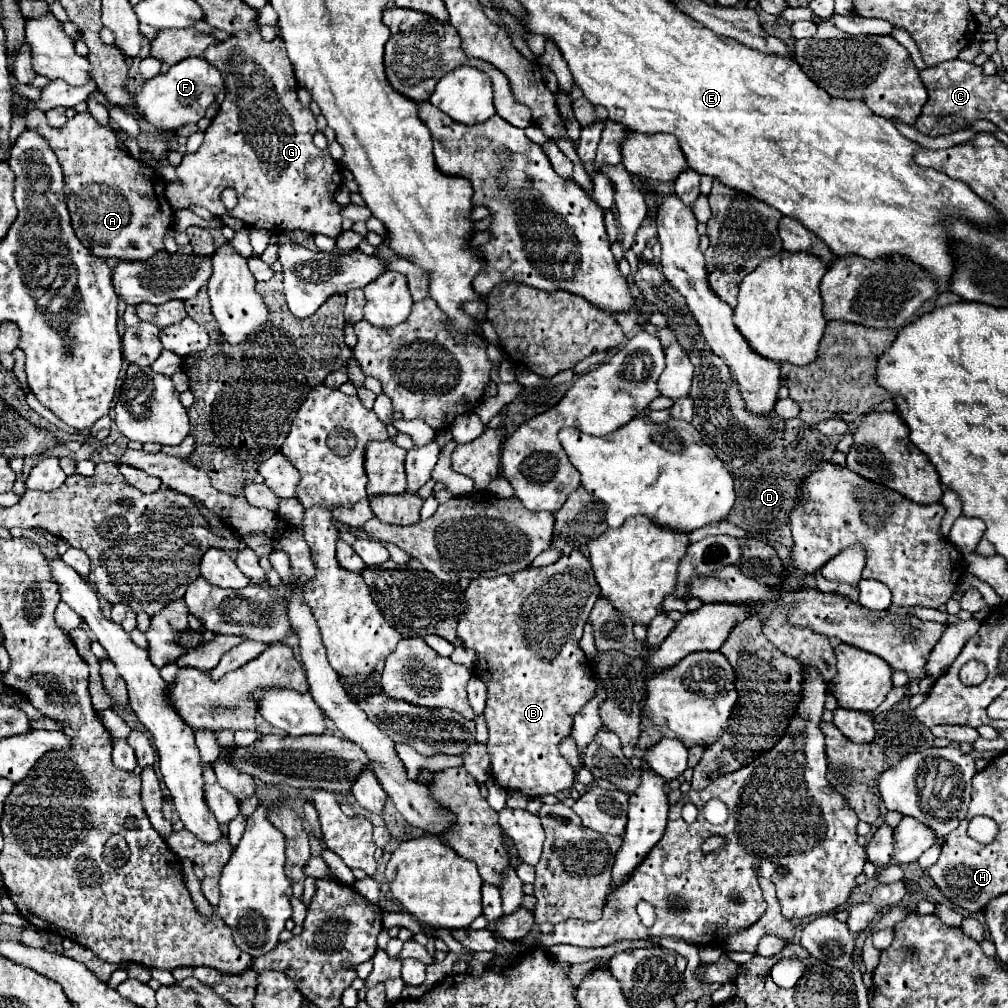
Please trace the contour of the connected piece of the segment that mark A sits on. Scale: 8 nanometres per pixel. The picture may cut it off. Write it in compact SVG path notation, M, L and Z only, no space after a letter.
M36 110L26 114L28 128L42 134L52 150L58 156L58 162L66 176L66 196L68 196L68 210L72 216L72 226L80 240L90 250L100 250L100 258L116 258L116 260L148 260L158 250L164 248L162 238L166 230L174 224L174 212L164 196L164 178L152 170L148 164L134 160L132 156L124 154L114 138L114 132L106 126L100 126L88 112L78 112L64 128L52 128L46 120L46 114Z

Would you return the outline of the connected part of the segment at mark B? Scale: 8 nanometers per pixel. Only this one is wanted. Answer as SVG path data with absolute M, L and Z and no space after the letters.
M572 550L570 554L564 554L560 556L558 562L550 564L550 566L544 566L544 568L526 568L526 570L520 570L520 572L514 572L514 574L502 574L502 576L496 576L496 578L478 578L478 580L472 580L470 586L466 588L464 592L464 598L468 602L468 608L464 612L464 616L460 618L460 624L458 624L458 636L464 640L464 644L472 650L476 650L478 654L478 666L476 666L476 676L486 684L488 688L488 702L486 702L486 722L488 722L488 732L490 732L490 738L488 738L488 754L490 754L490 762L492 762L492 776L496 778L496 782L502 786L502 788L510 788L510 790L520 790L524 792L526 796L534 798L534 796L544 796L544 794L556 794L560 790L566 790L574 784L574 770L570 768L570 764L560 756L558 752L558 744L562 738L566 738L572 730L572 720L576 716L576 712L592 698L594 694L594 688L596 688L596 678L592 674L592 668L580 648L580 638L582 638L582 628L588 620L588 614L594 606L594 602L600 598L600 586L596 582L596 576L592 572L592 564L590 564L590 558L584 556L582 552L578 550Z

